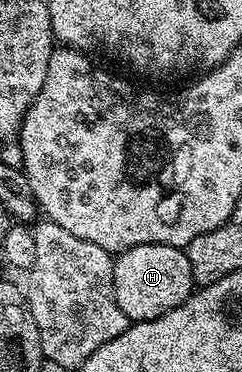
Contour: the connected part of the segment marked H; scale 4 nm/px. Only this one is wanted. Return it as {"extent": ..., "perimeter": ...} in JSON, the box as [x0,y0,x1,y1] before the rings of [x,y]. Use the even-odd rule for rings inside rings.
{"extent":[113,245,194,322],"perimeter":[[[139,245],[130,247],[125,253],[113,260],[114,295],[118,299],[118,307],[122,307],[129,322],[149,321],[174,307],[178,307],[194,292],[194,282],[190,271],[190,259],[184,249],[175,249],[172,245]]]}

